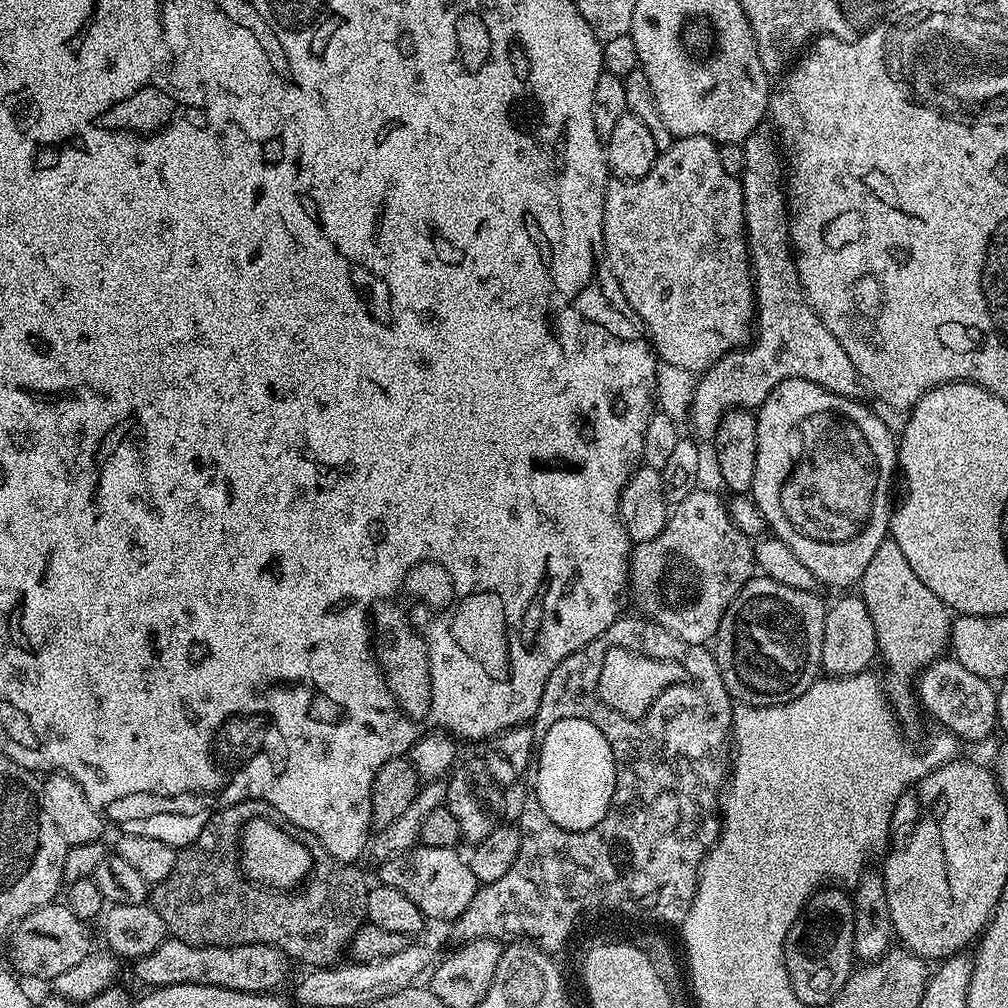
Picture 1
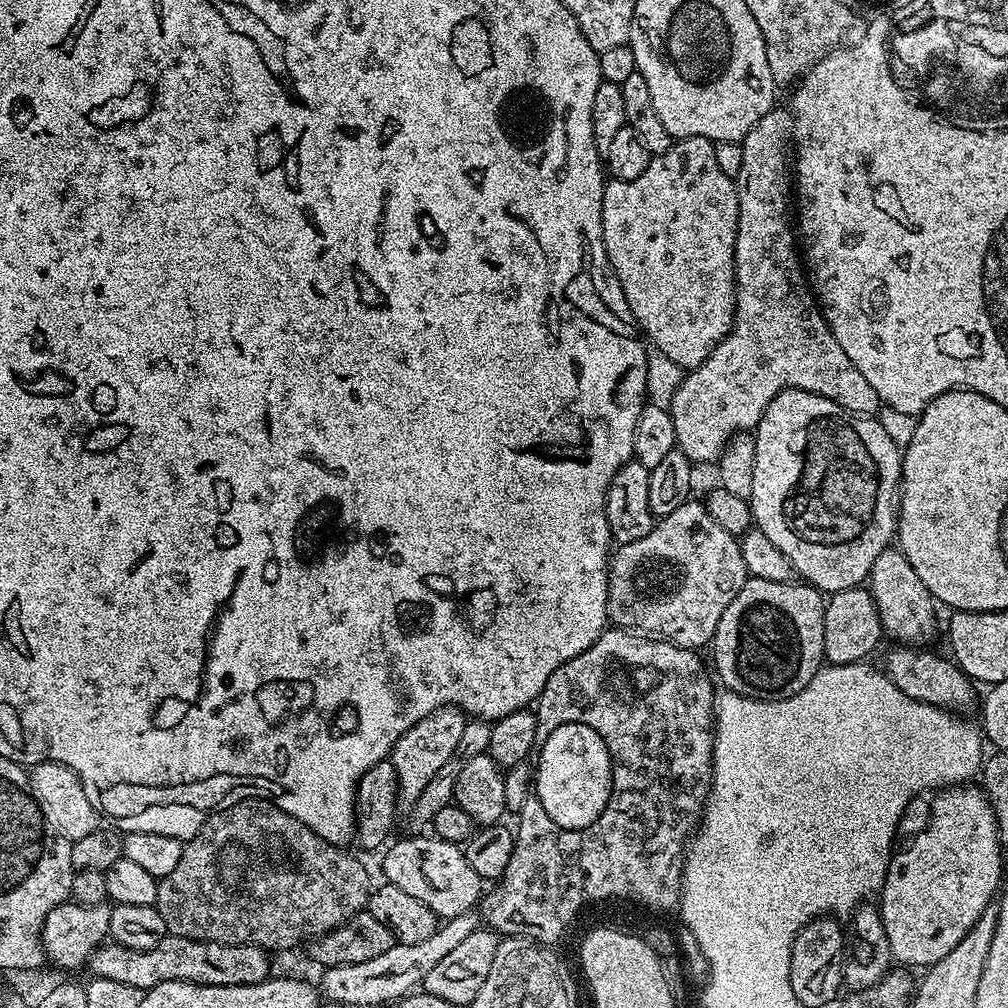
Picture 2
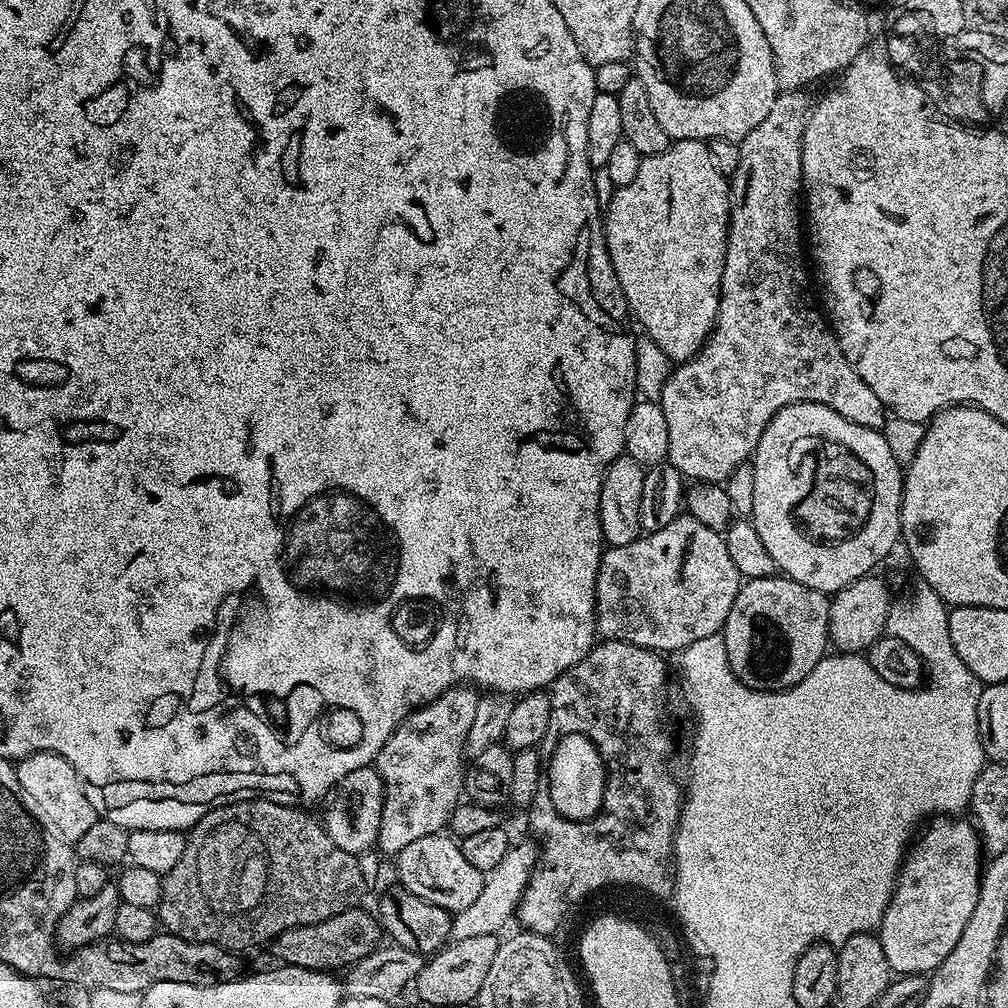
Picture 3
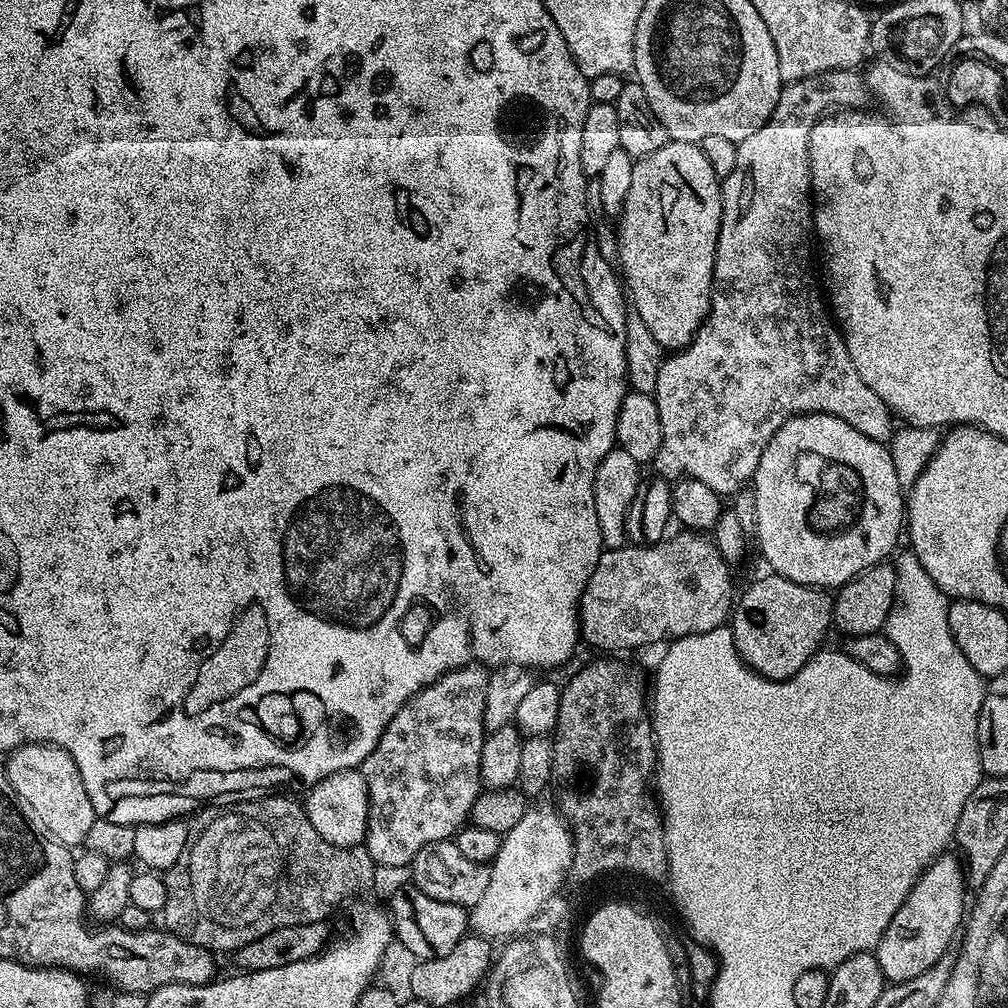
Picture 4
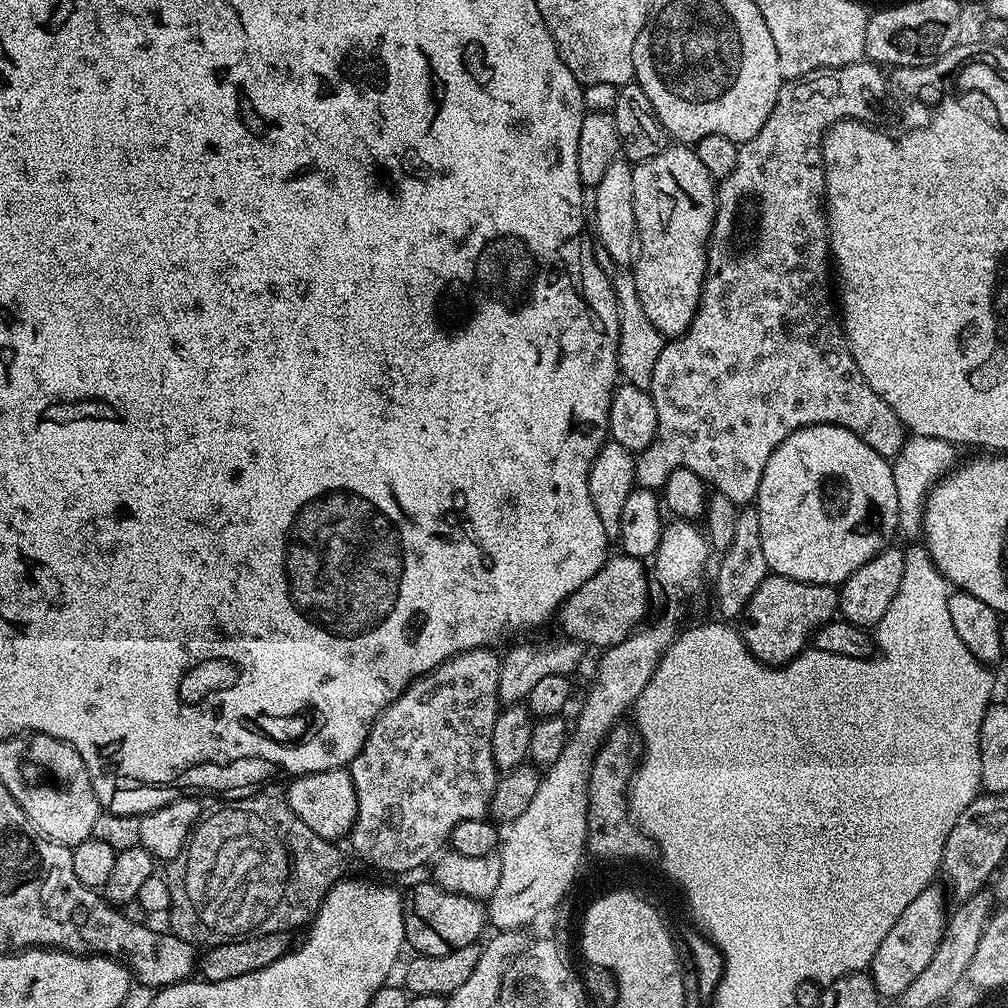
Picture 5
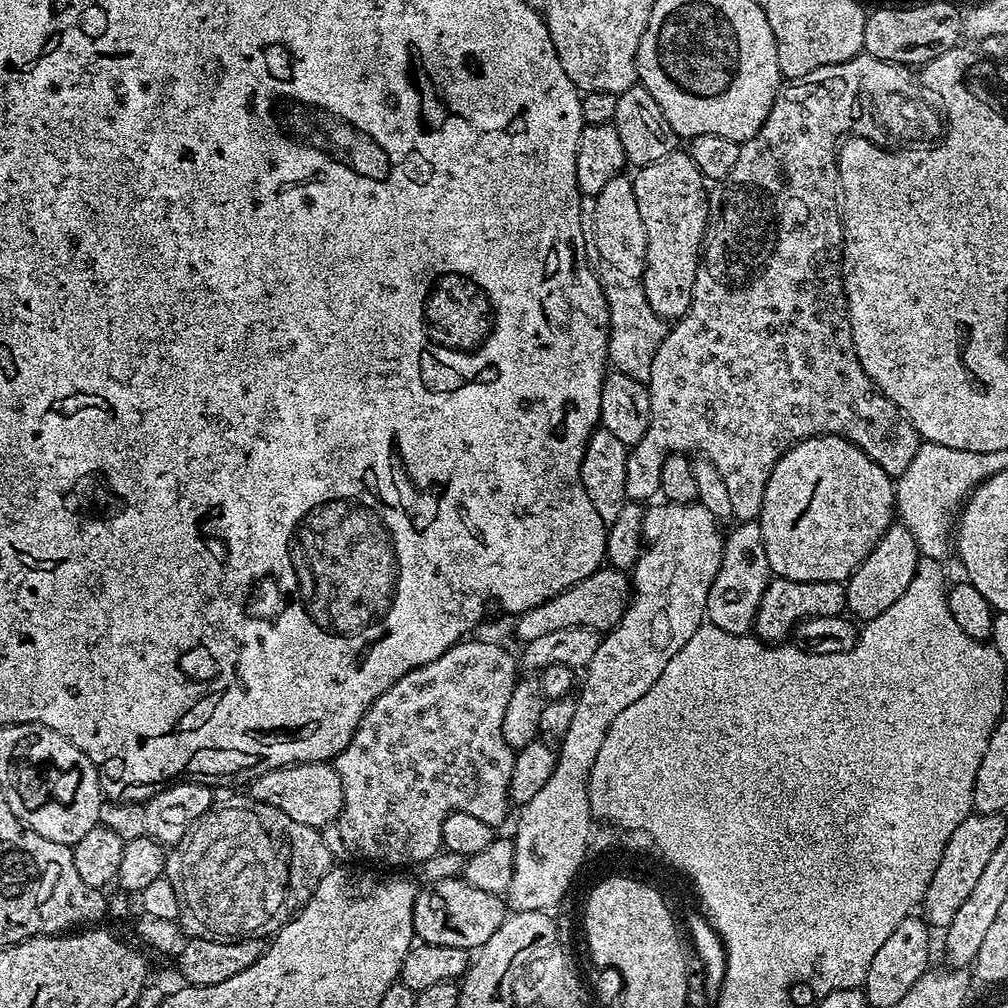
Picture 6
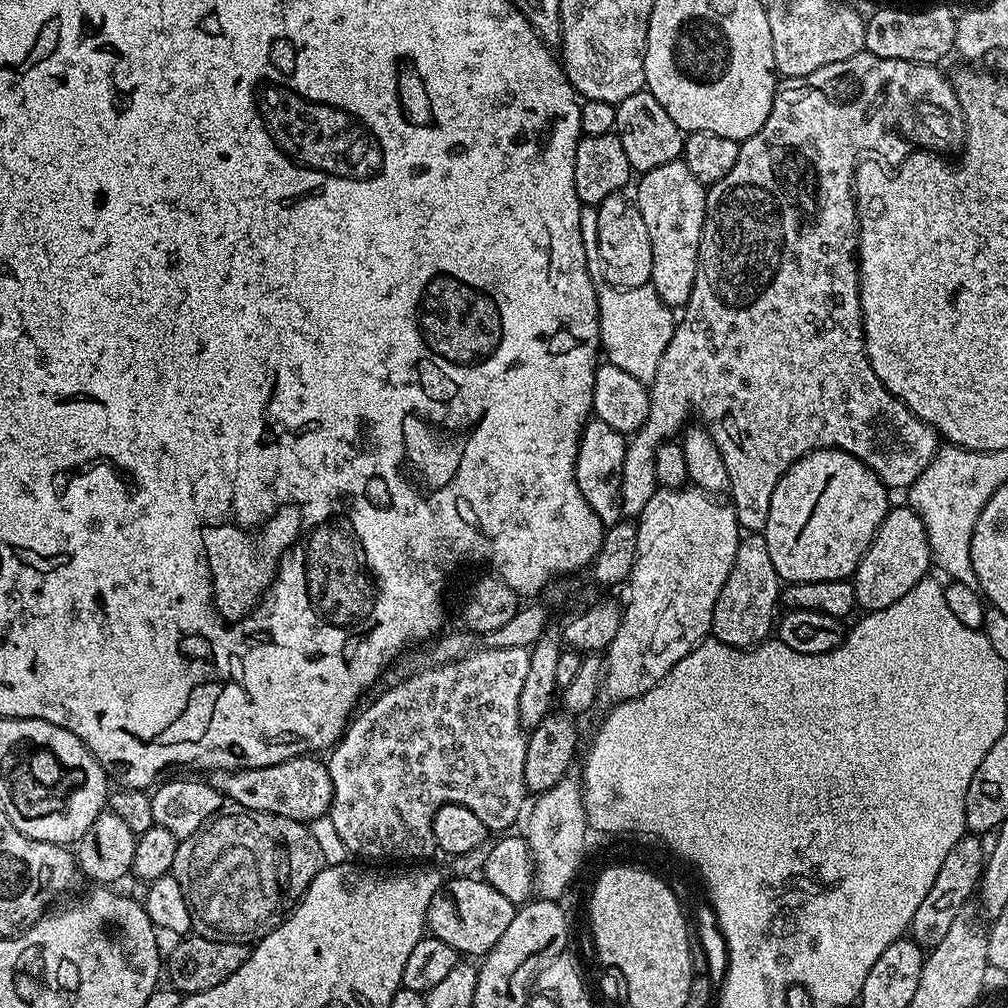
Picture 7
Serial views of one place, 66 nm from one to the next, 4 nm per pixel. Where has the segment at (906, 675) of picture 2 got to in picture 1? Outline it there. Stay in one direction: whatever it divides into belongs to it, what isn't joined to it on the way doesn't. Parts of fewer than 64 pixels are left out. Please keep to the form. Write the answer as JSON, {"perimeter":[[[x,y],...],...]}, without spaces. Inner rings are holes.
{"perimeter":[[[939,658],[918,676],[919,705],[941,724],[945,733],[961,741],[984,740],[997,731],[998,702],[993,681],[978,678],[954,658]],[[948,659],[948,660],[946,660]],[[964,739],[964,740],[963,740]]]}

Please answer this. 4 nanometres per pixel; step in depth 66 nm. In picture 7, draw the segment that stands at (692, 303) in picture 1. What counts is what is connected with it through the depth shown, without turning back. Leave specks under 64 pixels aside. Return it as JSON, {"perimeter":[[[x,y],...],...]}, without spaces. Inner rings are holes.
{"perimeter":[[[683,159],[666,162],[666,166],[658,166],[654,170],[645,172],[639,180],[640,185],[636,188],[634,205],[641,212],[643,221],[646,222],[650,246],[653,247],[653,270],[650,283],[664,304],[673,310],[680,310],[688,303],[690,294],[694,290],[694,278],[698,270],[698,246],[702,238],[708,194],[705,185],[700,184],[698,178],[694,178],[694,174],[690,174]]]}

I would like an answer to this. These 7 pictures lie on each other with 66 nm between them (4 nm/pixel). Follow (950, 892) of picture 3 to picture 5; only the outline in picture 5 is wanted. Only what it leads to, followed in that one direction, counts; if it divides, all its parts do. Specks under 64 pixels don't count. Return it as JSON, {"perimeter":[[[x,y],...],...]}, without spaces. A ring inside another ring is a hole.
{"perimeter":[[[933,886],[922,890],[922,894],[918,894],[910,906],[906,906],[898,922],[894,922],[882,946],[878,946],[878,954],[874,954],[870,965],[870,975],[880,997],[900,996],[902,990],[906,990],[906,986],[910,986],[910,982],[914,982],[914,978],[918,978],[918,974],[930,966],[930,958],[934,958],[934,950],[938,950],[938,942],[942,942],[946,927],[945,893],[940,893],[938,888]]]}

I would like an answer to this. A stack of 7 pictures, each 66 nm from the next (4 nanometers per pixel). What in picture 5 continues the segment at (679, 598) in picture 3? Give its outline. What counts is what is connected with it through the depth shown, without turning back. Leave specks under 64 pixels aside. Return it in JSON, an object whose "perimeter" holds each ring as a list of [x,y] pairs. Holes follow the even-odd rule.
{"perimeter":[[[612,554],[604,561],[604,564],[594,574],[594,578],[586,578],[570,598],[560,607],[558,621],[565,637],[579,640],[585,645],[593,644],[596,650],[612,648],[618,642],[622,642],[627,636],[632,635],[637,628],[645,623],[644,615],[648,612],[648,584],[650,588],[650,576],[646,571],[646,564],[643,559],[636,559],[625,554]]]}

